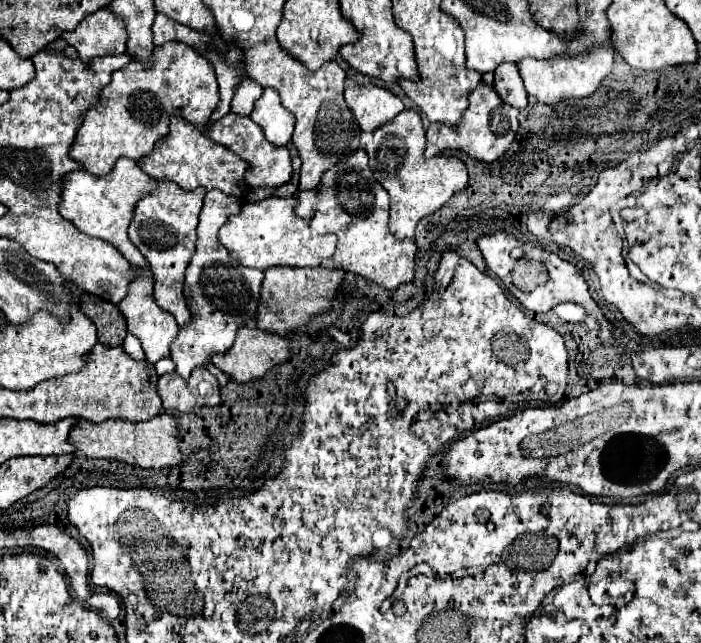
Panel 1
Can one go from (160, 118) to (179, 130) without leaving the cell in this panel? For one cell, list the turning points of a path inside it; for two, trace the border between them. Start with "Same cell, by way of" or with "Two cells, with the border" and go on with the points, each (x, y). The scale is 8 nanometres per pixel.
Two cells, with the border (137, 161), (149, 156), (155, 150), (155, 147), (168, 135), (170, 118), (172, 116), (181, 116), (196, 128), (204, 131)

